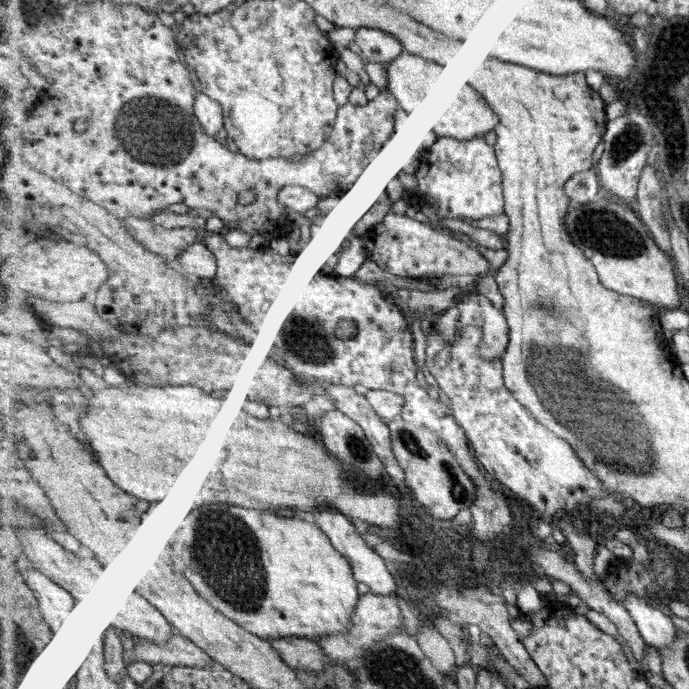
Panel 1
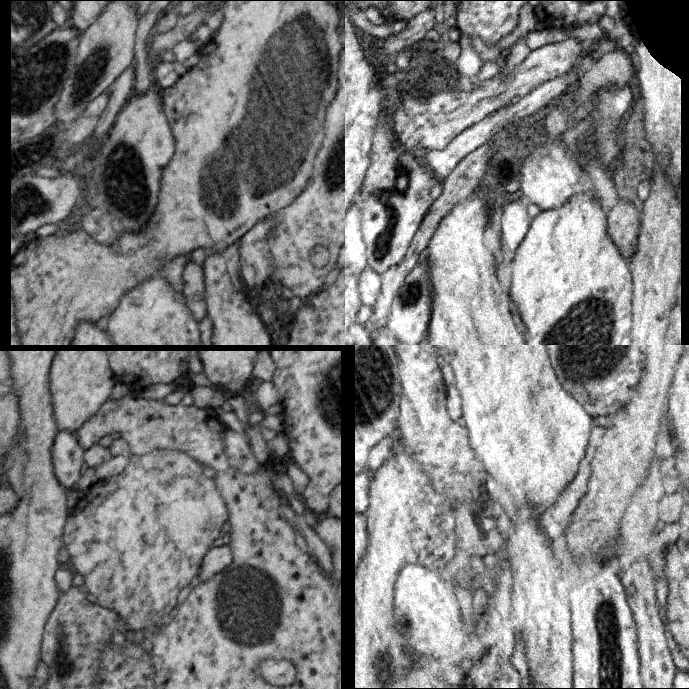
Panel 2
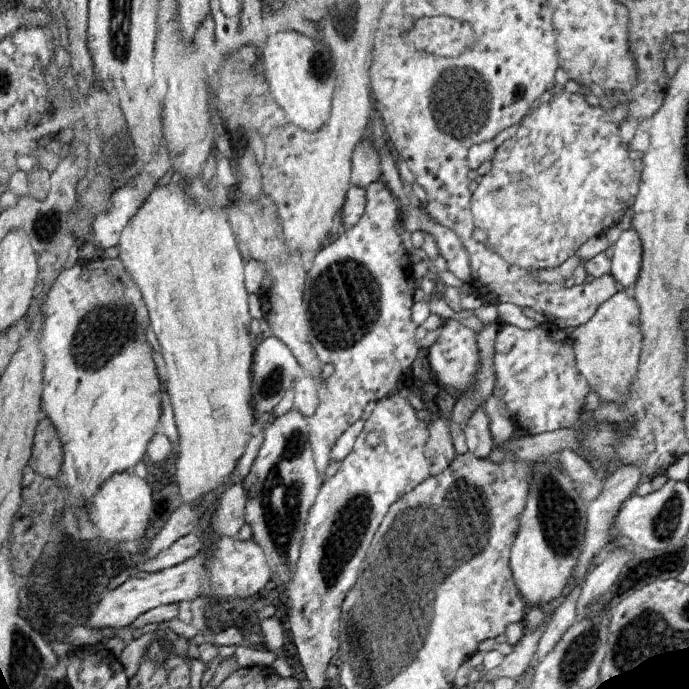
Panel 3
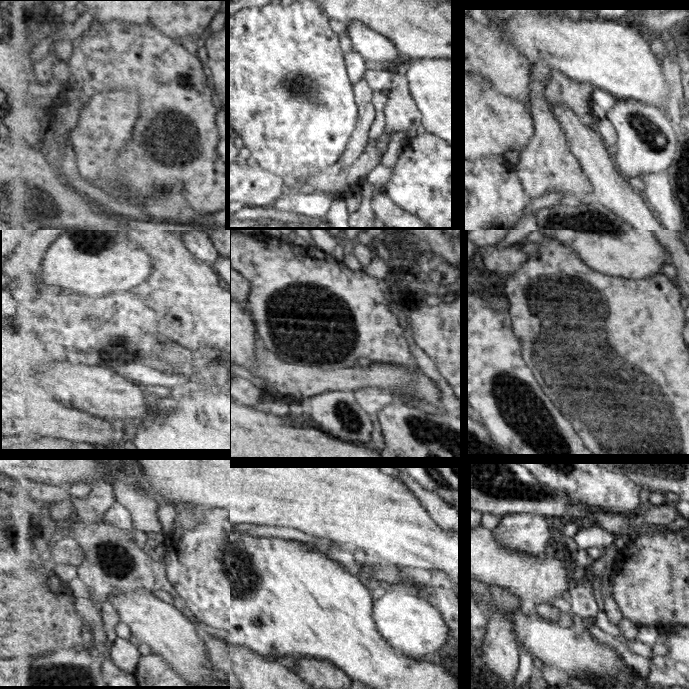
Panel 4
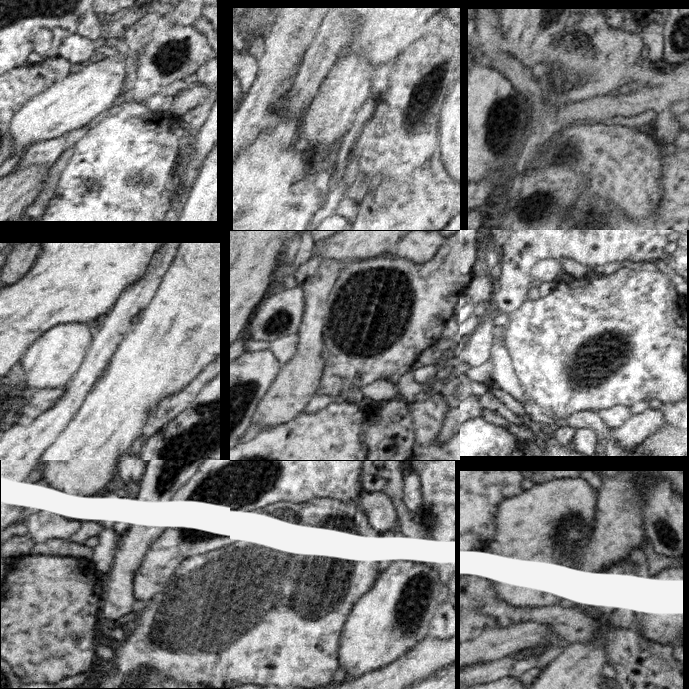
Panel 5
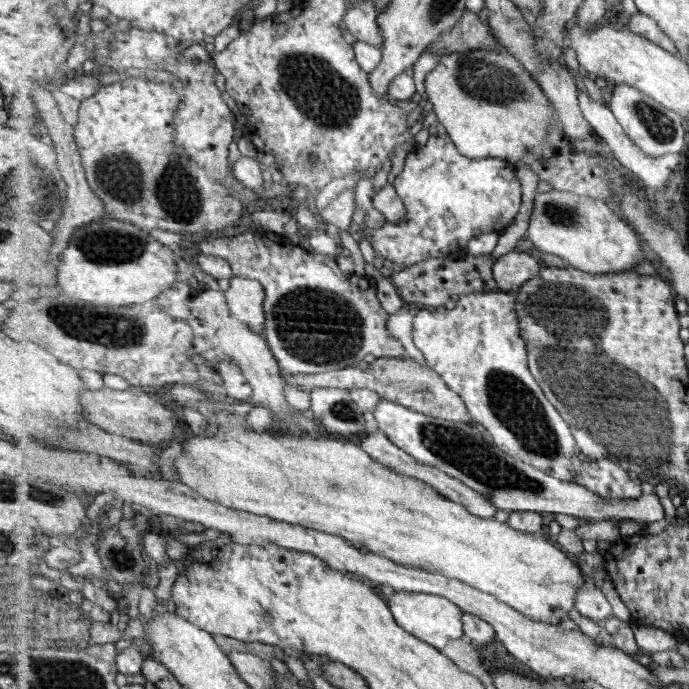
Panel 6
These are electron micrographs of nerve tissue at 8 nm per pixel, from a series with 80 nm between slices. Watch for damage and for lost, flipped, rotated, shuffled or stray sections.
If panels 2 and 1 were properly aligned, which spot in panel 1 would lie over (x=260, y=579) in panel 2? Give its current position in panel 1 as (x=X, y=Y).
(x=176, y=154)

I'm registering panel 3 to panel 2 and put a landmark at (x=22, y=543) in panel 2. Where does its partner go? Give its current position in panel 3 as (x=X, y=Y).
(x=679, y=179)

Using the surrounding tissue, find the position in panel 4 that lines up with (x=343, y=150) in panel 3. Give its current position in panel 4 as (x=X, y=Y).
(x=169, y=253)

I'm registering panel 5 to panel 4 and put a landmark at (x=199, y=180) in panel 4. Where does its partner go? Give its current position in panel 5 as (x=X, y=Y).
(x=536, y=230)

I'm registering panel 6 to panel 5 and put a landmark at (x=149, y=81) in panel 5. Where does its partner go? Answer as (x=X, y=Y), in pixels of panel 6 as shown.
(x=146, y=578)

